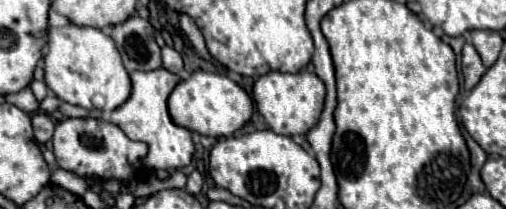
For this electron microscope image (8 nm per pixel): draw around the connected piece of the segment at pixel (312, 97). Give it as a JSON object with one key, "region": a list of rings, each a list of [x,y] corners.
{"region":[[[271,71],[261,75],[253,85],[253,101],[267,125],[279,135],[303,135],[319,121],[325,103],[325,85],[315,73],[281,73]]]}

